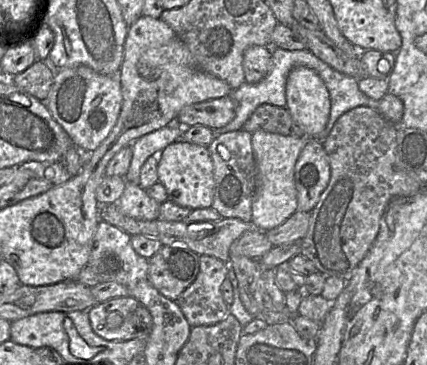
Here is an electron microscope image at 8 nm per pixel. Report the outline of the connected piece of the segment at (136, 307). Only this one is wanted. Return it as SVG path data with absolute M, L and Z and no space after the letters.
M134 297L112 298L88 311L93 331L107 341L129 341L148 337L152 316Z

